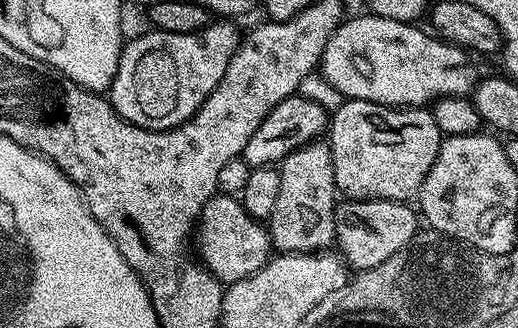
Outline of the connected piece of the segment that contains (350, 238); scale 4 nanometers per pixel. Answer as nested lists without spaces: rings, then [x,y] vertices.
[[[362,199],[344,201],[336,209],[335,246],[353,272],[374,269],[388,257],[408,246],[421,230],[415,206],[399,199]]]

